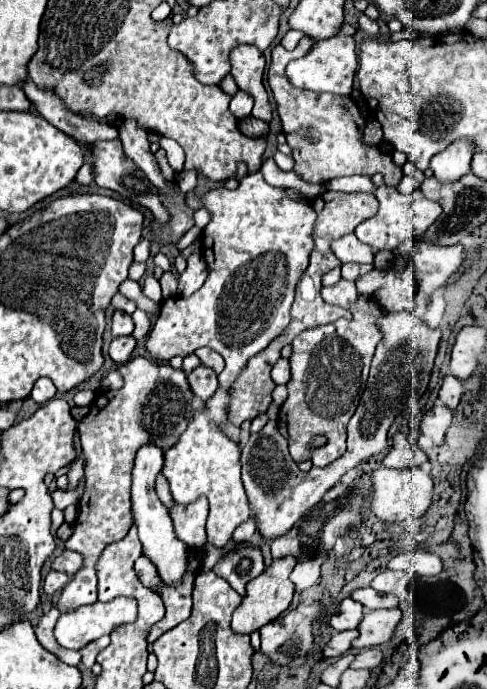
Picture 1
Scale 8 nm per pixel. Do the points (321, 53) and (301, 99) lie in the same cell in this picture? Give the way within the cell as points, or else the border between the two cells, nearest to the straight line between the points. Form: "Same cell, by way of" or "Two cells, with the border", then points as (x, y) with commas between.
Two cells, with the border (316, 41), (316, 45), (311, 47), (306, 56), (292, 60), (287, 65), (286, 74), (289, 81), (296, 88), (333, 95)

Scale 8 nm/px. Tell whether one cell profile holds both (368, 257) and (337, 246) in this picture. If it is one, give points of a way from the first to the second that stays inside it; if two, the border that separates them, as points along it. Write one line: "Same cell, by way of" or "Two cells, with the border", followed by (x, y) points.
Same cell, by way of (353, 253)

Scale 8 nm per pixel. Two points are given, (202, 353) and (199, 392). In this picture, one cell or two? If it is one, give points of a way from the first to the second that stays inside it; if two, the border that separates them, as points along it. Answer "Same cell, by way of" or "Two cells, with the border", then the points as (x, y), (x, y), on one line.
Two cells, with the border (201, 365), (211, 368), (218, 376)

